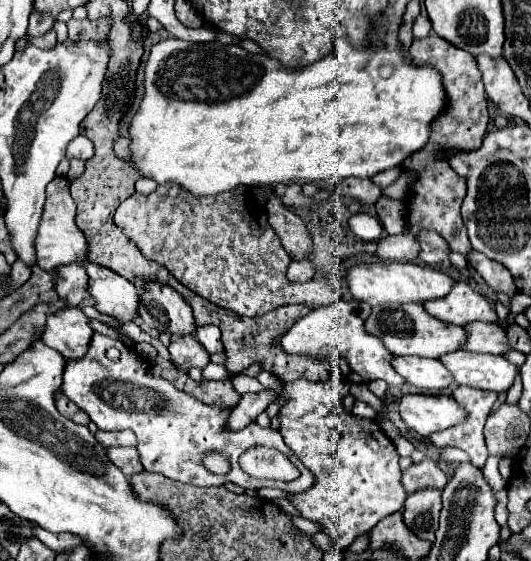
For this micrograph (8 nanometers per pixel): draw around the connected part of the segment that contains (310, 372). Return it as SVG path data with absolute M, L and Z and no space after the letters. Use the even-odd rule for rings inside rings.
M188 290L188 304L194 310L194 318L196 318L198 326L214 324L222 330L222 342L224 342L224 350L226 350L226 356L228 356L226 368L232 374L238 374L238 372L246 370L252 362L260 362L264 370L276 374L284 382L294 382L294 380L300 380L300 378L306 378L310 382L318 382L318 380L328 380L332 376L332 368L334 368L332 362L318 362L318 360L306 358L306 356L304 358L290 356L282 350L282 346L278 342L278 336L282 332L290 330L290 326L296 320L300 320L302 316L306 316L310 312L308 306L290 304L290 306L280 306L278 310L272 310L266 316L260 316L260 318L244 318L244 316L238 316L230 310L222 310L220 306L214 306L212 302L206 302L204 298L196 296L190 290Z

